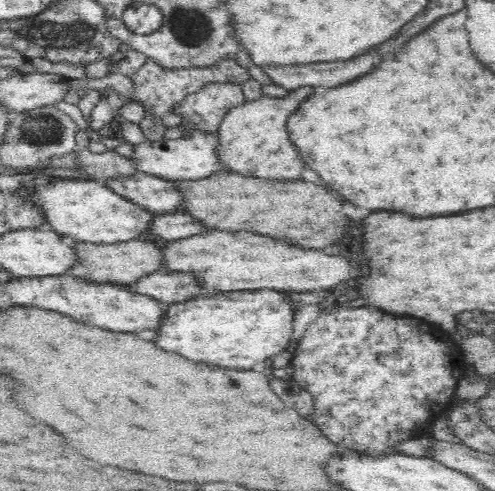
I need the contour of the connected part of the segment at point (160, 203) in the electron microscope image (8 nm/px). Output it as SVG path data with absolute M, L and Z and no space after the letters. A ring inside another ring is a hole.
M136 170L120 176L108 176L104 185L134 207L151 214L174 213L181 204L181 197L177 195L171 181Z

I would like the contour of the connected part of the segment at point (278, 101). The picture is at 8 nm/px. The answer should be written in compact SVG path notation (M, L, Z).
M300 87L293 89L289 97L264 97L233 108L222 120L214 132L216 144L216 163L221 170L241 177L252 177L264 180L300 180L302 178L302 164L296 156L296 149L288 139L287 120L299 104L314 94L314 87Z

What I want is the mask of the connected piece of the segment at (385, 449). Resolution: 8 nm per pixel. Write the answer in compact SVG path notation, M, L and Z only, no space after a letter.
M328 308L322 310L320 316L316 318L316 322L310 324L306 336L300 340L300 346L294 354L292 360L292 368L294 372L292 380L296 381L304 390L308 391L313 398L313 412L311 417L313 422L316 423L321 431L328 437L334 444L342 446L343 451L352 451L356 455L364 458L383 459L387 456L399 455L400 452L396 450L396 446L400 446L404 440L410 438L420 438L418 434L424 432L428 426L435 423L435 420L440 418L448 410L455 410L456 389L459 380L464 378L465 371L468 364L462 356L462 351L458 341L453 336L444 334L432 324L426 324L422 320L418 320L418 326L414 328L410 324L410 318L396 318L396 316L388 316L384 312L376 312L376 308Z

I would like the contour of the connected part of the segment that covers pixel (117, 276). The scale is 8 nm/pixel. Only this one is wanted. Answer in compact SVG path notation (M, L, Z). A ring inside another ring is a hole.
M142 238L126 240L116 244L92 244L70 241L74 255L72 265L64 270L64 275L80 279L86 283L112 284L122 289L128 282L134 282L157 270L158 255L157 243Z

